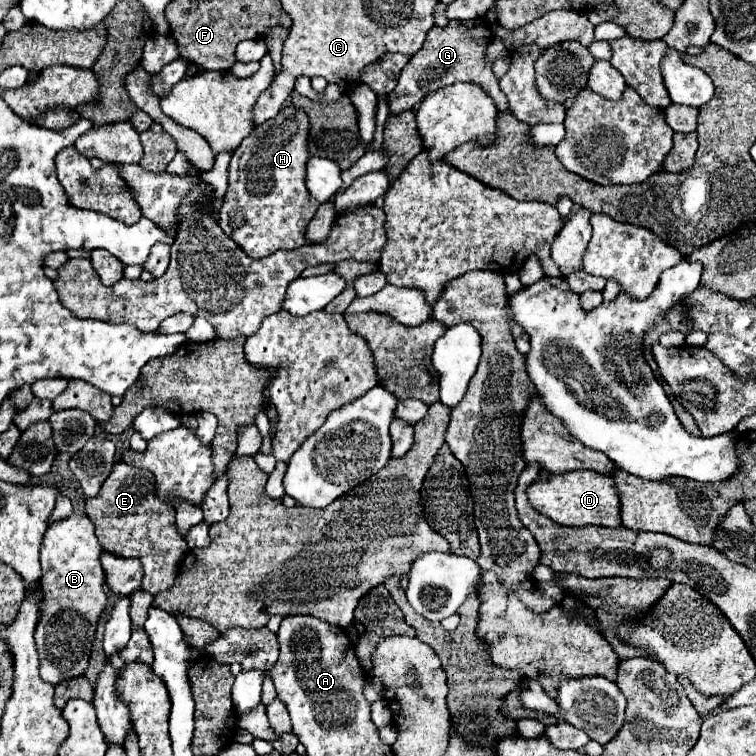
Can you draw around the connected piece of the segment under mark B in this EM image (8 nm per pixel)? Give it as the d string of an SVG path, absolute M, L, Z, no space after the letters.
M73 512L67 520L47 528L41 544L41 586L45 600L41 602L41 618L37 622L35 642L39 652L39 676L49 684L81 676L87 668L97 618L107 604L103 592L105 574L99 564L101 546L93 534L93 524L83 512Z

